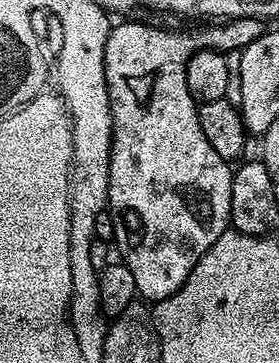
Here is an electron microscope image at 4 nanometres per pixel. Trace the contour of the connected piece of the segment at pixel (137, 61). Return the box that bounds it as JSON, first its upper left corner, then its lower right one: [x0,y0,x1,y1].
[105,17,261,303]

